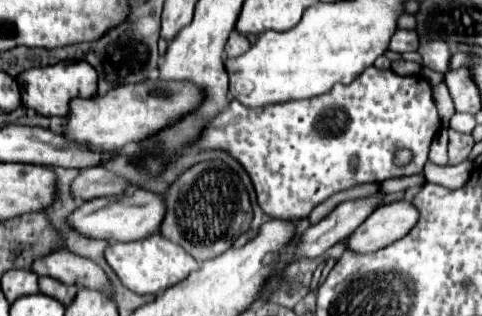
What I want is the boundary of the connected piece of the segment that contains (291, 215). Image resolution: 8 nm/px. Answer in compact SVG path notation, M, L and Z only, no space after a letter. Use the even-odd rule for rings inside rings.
M375 67L365 69L351 85L335 85L329 93L311 97L307 101L287 101L283 105L267 105L263 109L249 109L239 101L231 101L221 113L217 113L203 133L195 139L191 151L221 149L241 163L253 181L259 207L273 219L305 219L311 209L323 203L333 193L349 189L357 183L385 181L389 177L415 175L423 171L429 155L431 141L441 127L437 107L433 103L431 85L423 75L401 77L393 71L379 71ZM399 149L413 153L411 161L403 167L393 165L393 157ZM357 155L357 175L353 175L349 159Z

